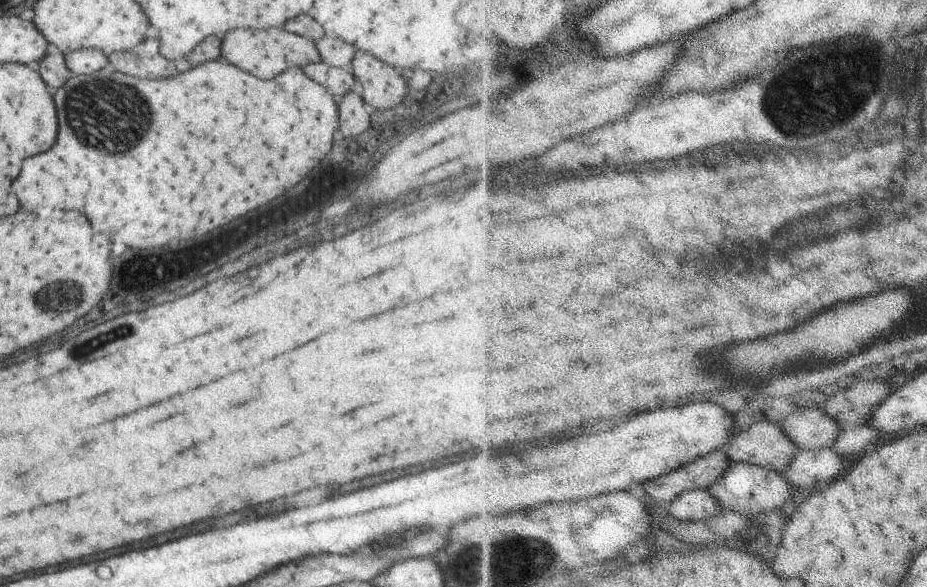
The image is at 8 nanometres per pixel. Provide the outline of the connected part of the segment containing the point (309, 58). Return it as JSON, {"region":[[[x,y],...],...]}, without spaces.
{"region":[[[232,30],[222,40],[222,56],[250,74],[270,80],[274,74],[284,72],[290,66],[304,68],[310,62],[318,62],[320,54],[312,42],[286,30]]]}

